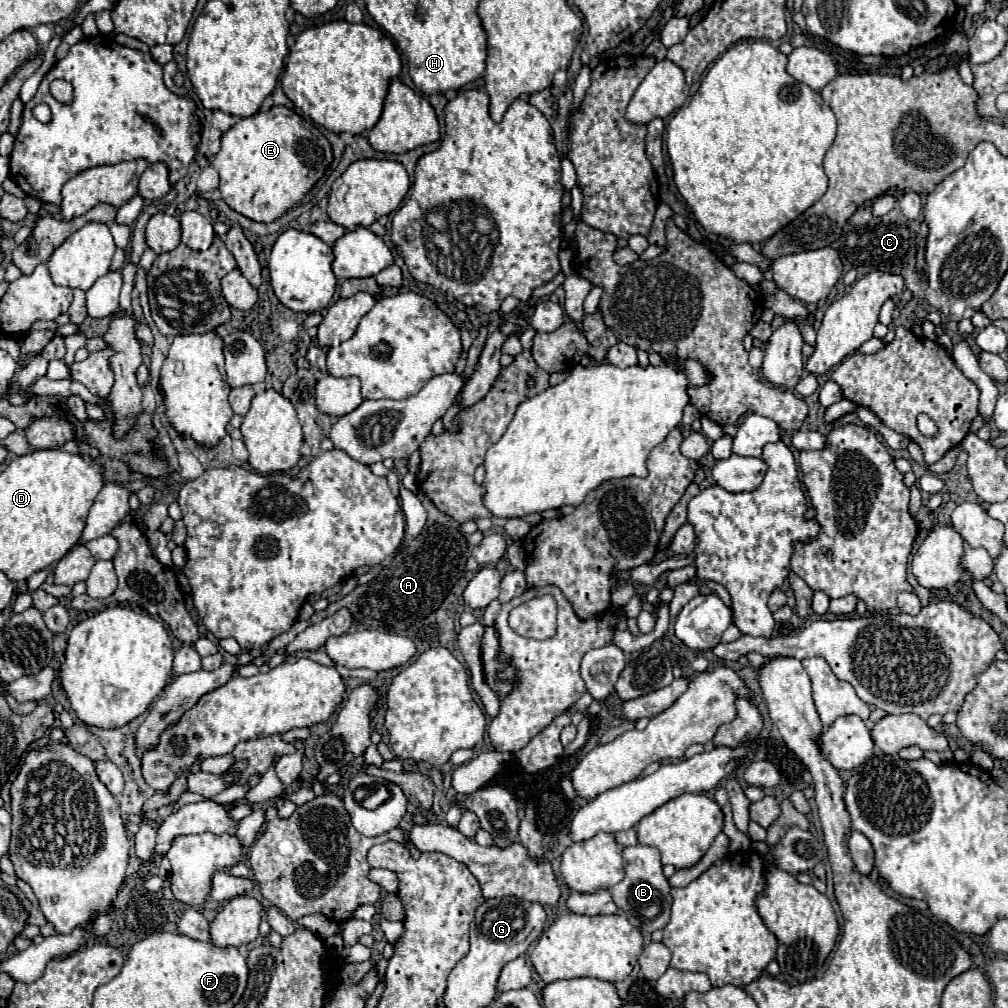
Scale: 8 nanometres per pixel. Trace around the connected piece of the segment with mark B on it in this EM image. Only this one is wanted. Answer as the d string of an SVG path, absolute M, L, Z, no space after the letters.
M635 845L623 849L623 863L625 863L625 877L617 885L613 885L611 897L617 905L617 909L627 917L627 921L637 927L639 931L653 933L655 929L663 929L669 923L671 915L671 887L667 877L663 875L661 855L657 847L651 845Z

